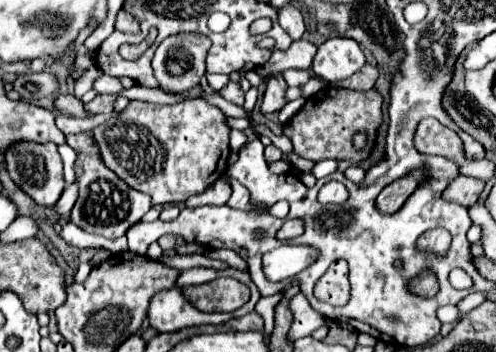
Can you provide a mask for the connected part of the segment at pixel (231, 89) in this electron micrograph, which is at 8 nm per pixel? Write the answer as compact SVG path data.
M229 82L221 92L219 92L225 100L229 100L229 102L233 102L233 104L237 104L237 106L243 106L243 102L245 102L245 92L241 90L241 86L237 84L237 82Z

